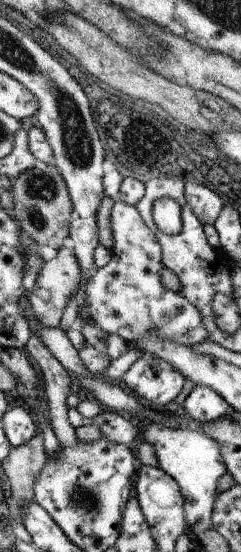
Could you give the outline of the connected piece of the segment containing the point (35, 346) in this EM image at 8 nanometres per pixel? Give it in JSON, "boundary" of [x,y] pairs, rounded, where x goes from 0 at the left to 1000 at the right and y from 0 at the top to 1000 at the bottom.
{"boundary":[[[158,605],[129,607],[129,616],[104,632],[166,663],[183,685],[199,746],[207,746],[207,772],[241,795],[245,808],[332,804],[311,774],[290,763],[290,739],[274,734],[274,721],[299,707],[278,667],[266,667],[178,616],[166,616]]]}

